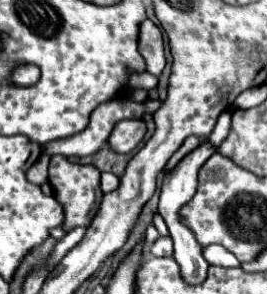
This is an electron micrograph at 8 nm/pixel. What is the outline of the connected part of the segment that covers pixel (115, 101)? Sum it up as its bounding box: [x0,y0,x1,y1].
[44,96,162,156]

